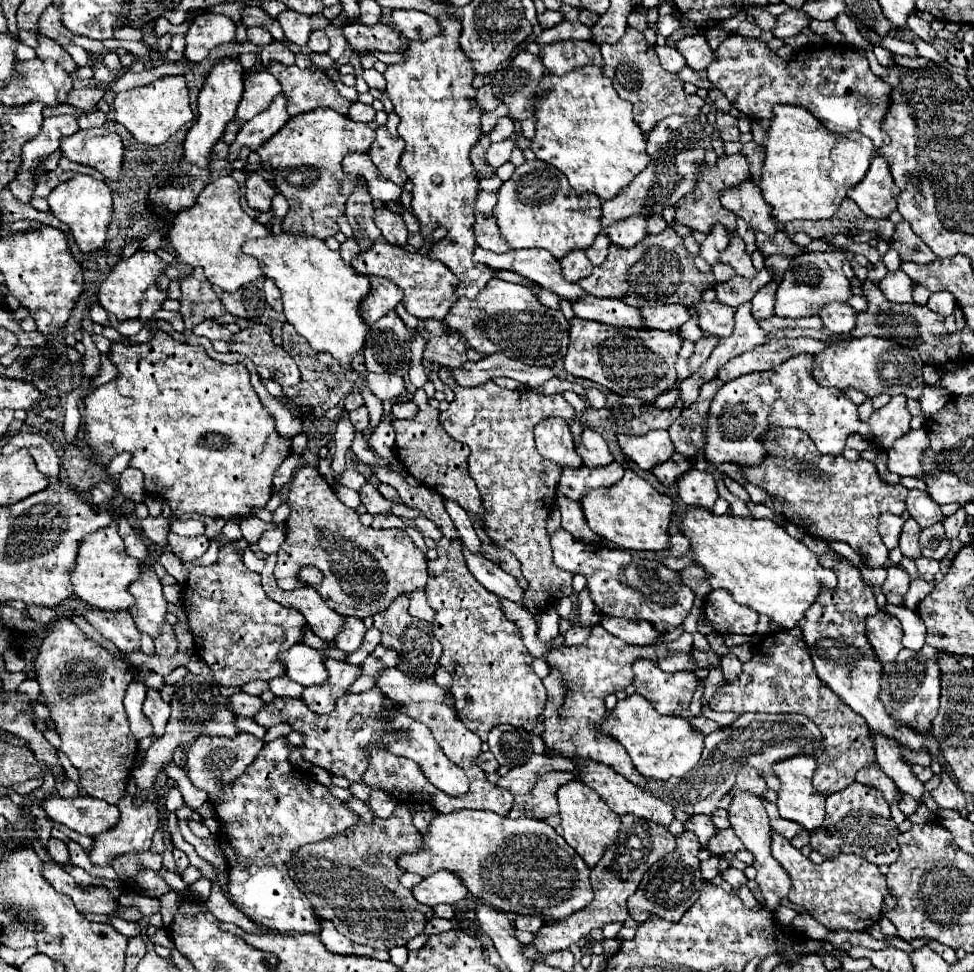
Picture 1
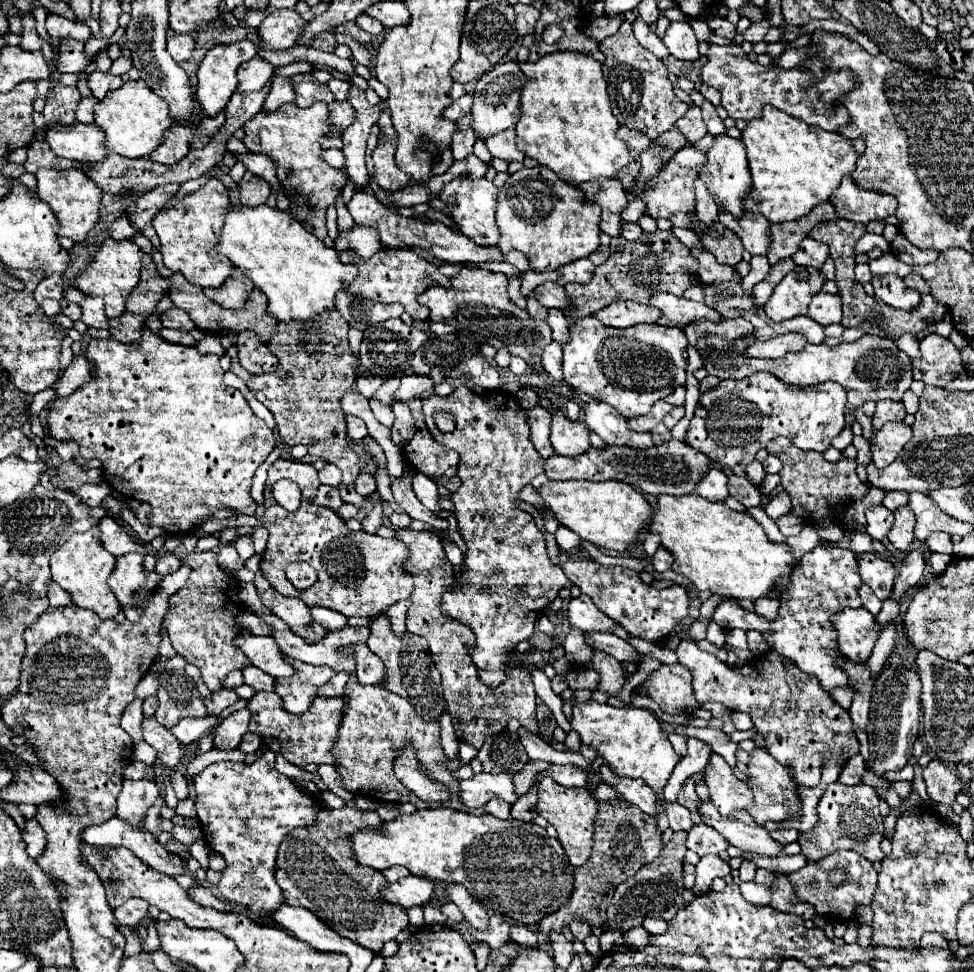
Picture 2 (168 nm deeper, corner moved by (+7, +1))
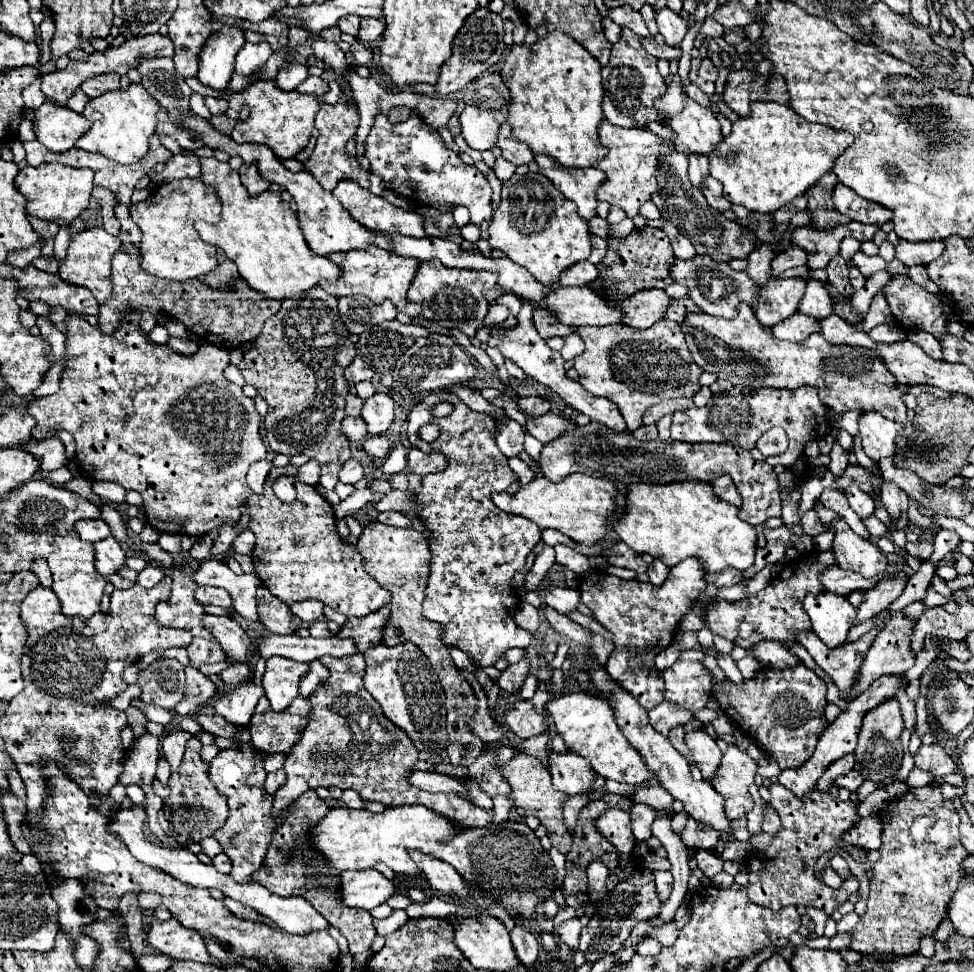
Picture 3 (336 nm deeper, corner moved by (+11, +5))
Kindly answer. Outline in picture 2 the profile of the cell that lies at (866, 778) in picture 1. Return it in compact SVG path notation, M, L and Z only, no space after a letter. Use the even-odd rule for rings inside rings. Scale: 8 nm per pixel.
M857 754L855 758L851 758L851 762L847 762L847 766L843 766L843 770L839 774L839 782L849 784L849 786L861 784L861 778L865 772L867 772L867 764L865 764L863 756Z

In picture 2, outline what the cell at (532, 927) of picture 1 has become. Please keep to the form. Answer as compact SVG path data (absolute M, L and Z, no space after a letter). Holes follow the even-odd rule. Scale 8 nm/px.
M513 924L511 926L511 938L515 942L521 942L521 944L529 944L529 946L537 946L537 936L533 930L529 930L527 926L519 926L519 924Z

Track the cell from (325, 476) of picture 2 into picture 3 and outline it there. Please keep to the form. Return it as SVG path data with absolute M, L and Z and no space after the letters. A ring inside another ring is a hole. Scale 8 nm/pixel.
M309 460L307 464L303 464L301 468L299 468L299 474L297 474L297 480L299 482L303 482L303 484L311 484L311 486L315 486L317 482L319 482L319 464L315 462L315 460Z

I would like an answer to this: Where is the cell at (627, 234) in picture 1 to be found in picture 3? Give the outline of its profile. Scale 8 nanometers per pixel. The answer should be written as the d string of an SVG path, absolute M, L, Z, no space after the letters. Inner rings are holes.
M535 154L539 170L563 192L565 198L579 206L579 214L589 220L595 216L595 190L603 184L605 174L597 168L565 168L559 166L549 154Z

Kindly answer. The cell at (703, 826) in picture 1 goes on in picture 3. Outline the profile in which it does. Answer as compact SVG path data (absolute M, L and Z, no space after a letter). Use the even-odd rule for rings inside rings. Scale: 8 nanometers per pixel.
M639 786L627 798L635 804L647 804L657 810L669 810L673 804L671 794L667 794L667 790L663 790L663 786Z

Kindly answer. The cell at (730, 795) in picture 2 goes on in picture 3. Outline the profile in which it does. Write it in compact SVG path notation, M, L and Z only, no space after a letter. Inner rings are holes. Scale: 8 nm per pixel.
M699 728L699 730L685 734L685 744L695 758L697 768L703 772L703 778L709 782L715 776L715 770L717 770L719 758L721 758L721 750L719 750L715 738L709 736L703 728Z

